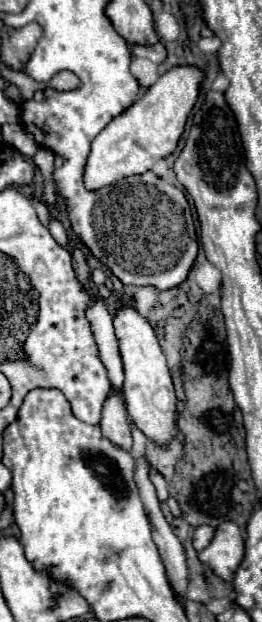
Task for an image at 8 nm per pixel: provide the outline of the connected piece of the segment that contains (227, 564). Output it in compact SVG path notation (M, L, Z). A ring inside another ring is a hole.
M222 522L216 526L210 544L198 552L198 558L216 576L230 582L234 578L234 568L242 562L242 540L240 528L234 522Z

